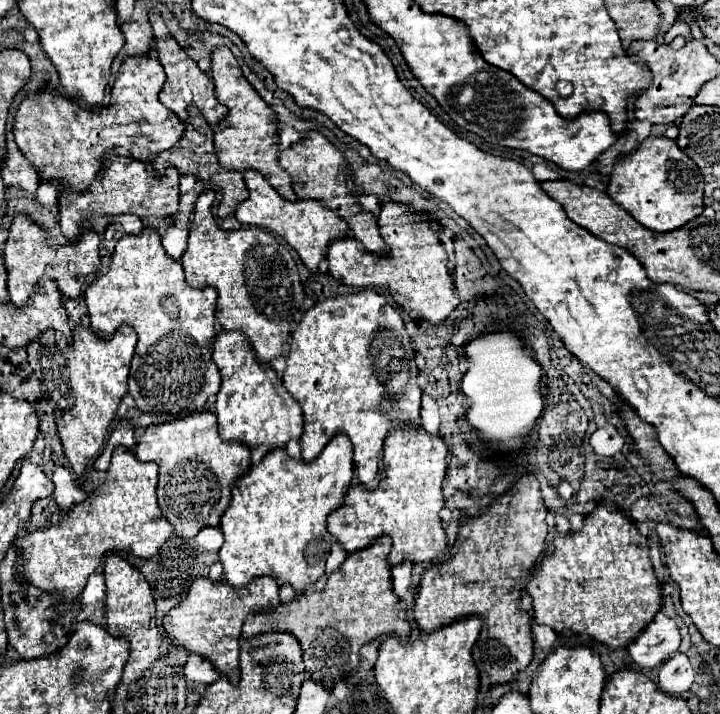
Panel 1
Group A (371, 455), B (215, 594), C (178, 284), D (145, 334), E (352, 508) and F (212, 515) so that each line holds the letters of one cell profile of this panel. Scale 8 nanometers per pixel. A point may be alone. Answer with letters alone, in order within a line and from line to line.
A
B
C D
E
F

